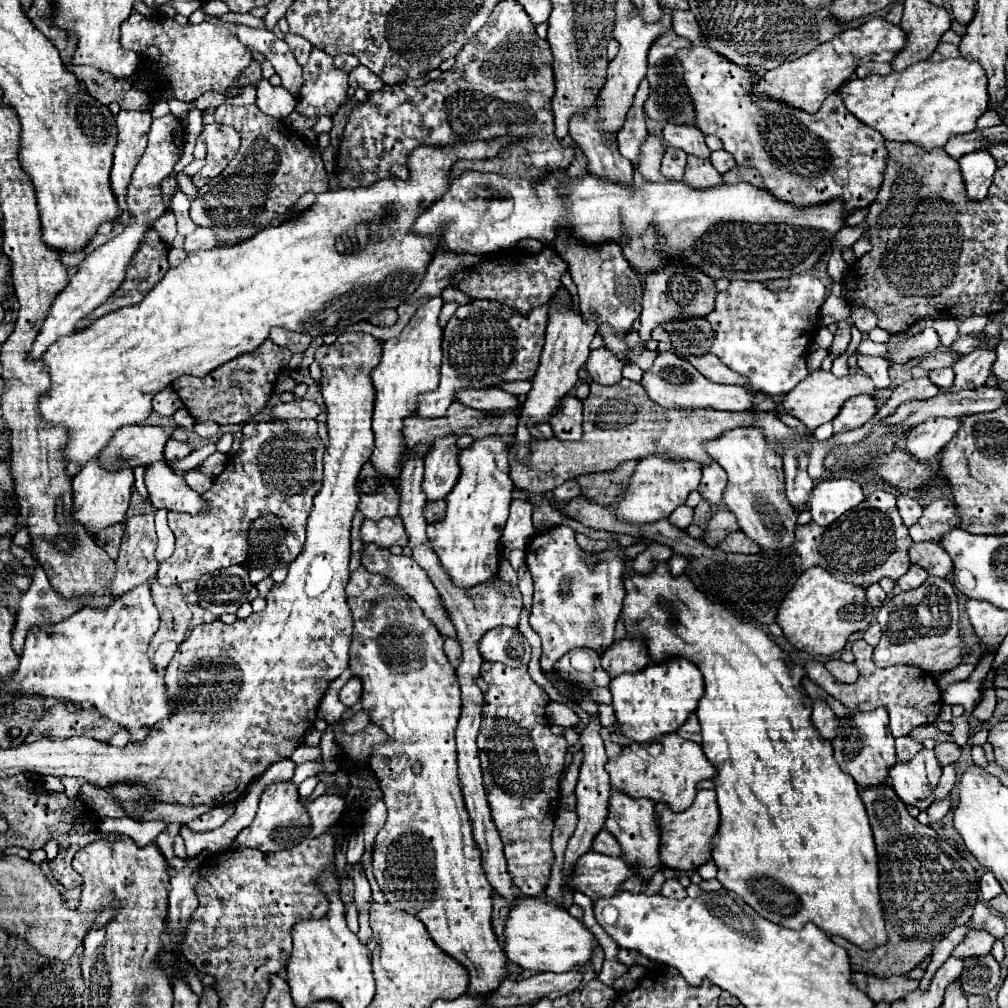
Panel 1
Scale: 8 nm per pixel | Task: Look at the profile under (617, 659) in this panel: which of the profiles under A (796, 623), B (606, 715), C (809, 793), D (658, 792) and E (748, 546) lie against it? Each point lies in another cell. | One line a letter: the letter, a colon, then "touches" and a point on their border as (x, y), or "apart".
A: apart
B: apart
C: touches (646, 644)
D: apart
E: apart

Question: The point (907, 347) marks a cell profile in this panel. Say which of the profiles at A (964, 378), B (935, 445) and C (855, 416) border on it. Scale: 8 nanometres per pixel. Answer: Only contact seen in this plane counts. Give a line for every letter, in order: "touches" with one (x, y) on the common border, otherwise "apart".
A: apart
B: apart
C: apart

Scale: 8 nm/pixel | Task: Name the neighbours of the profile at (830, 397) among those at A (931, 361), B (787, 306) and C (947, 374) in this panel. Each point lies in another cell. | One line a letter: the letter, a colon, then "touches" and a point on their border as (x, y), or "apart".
A: apart
B: touches (795, 385)
C: apart

